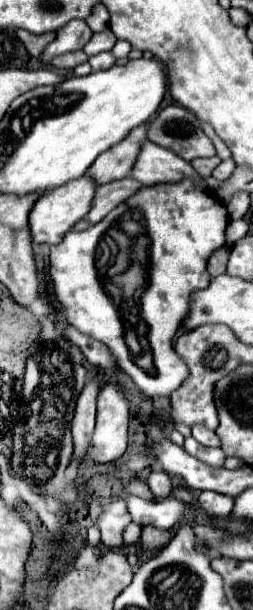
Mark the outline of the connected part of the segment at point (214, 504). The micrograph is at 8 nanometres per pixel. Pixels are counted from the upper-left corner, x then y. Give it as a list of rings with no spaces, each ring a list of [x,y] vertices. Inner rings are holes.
[[[202,491],[200,497],[198,497],[198,503],[208,515],[214,515],[214,517],[230,515],[232,505],[234,505],[230,495],[222,495],[222,493],[216,493],[216,491]]]

